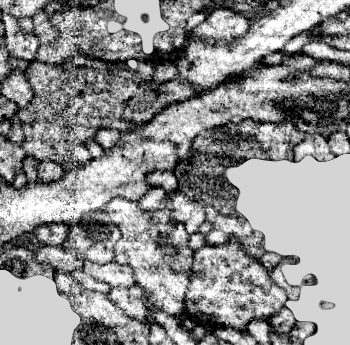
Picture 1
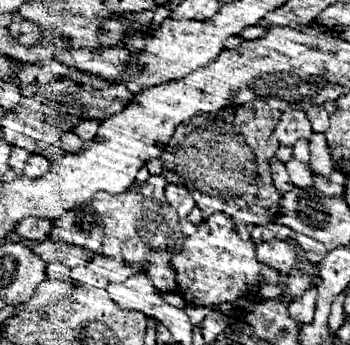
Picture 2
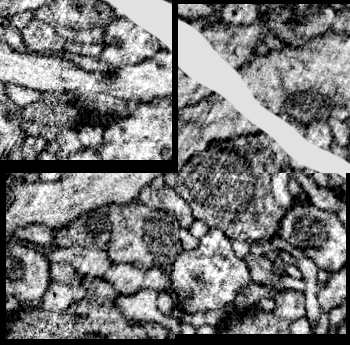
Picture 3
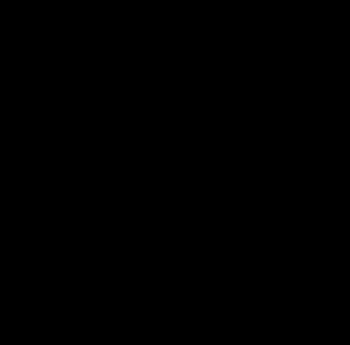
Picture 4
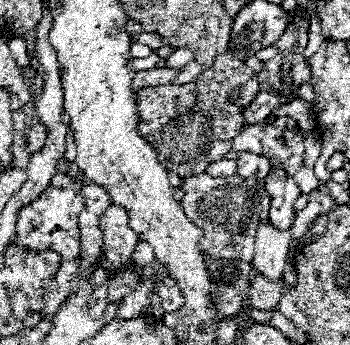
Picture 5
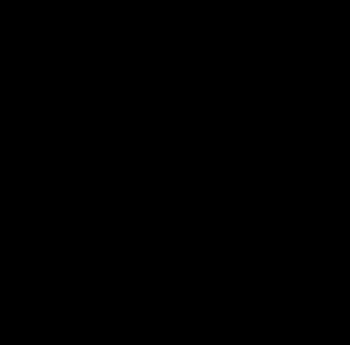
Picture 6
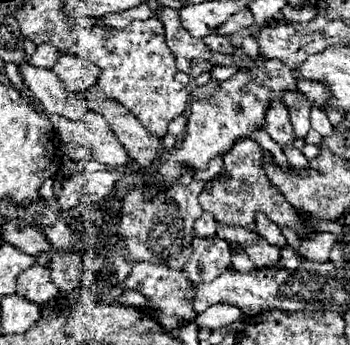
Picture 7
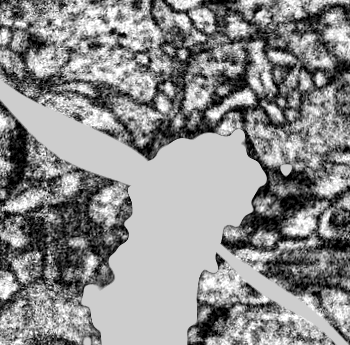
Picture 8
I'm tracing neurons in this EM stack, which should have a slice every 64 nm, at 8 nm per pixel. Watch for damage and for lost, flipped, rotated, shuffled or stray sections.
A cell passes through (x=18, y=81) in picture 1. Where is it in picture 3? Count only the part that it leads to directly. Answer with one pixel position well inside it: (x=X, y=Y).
(x=21, y=96)

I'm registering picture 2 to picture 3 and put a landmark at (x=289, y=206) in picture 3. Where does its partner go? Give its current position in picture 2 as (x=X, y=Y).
(x=288, y=186)

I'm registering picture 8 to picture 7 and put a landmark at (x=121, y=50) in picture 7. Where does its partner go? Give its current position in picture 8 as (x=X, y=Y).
(x=102, y=27)

